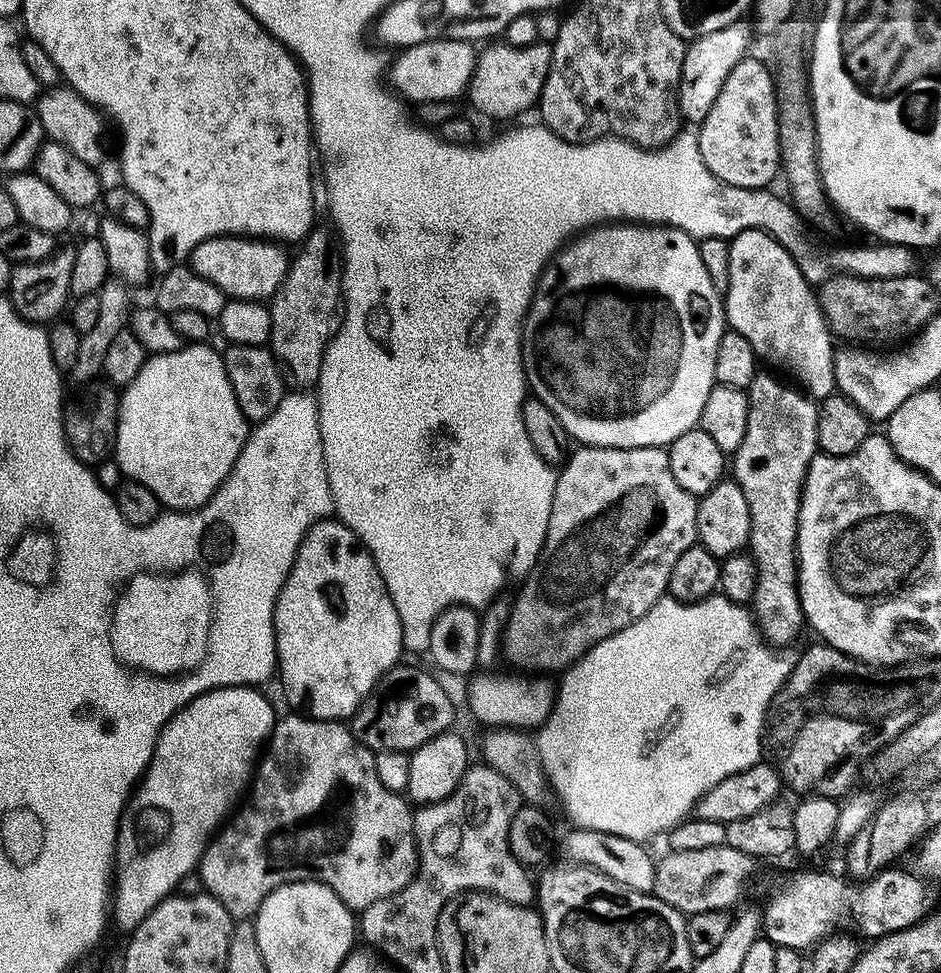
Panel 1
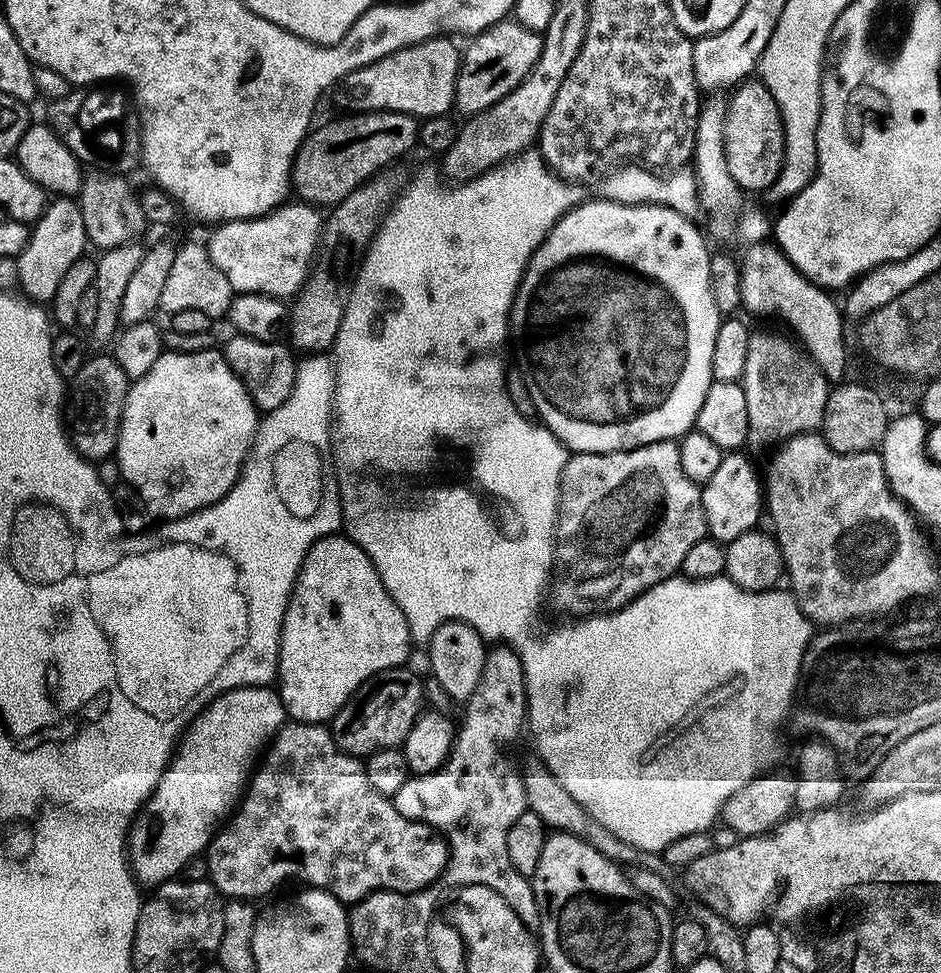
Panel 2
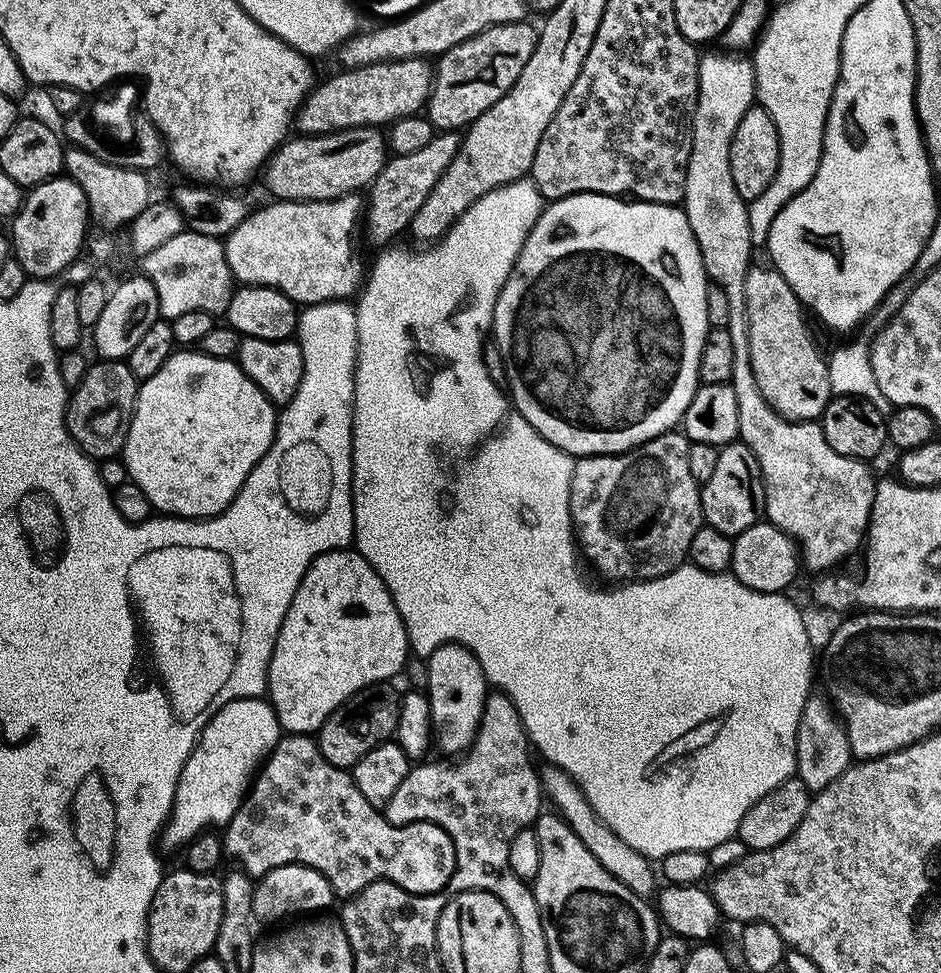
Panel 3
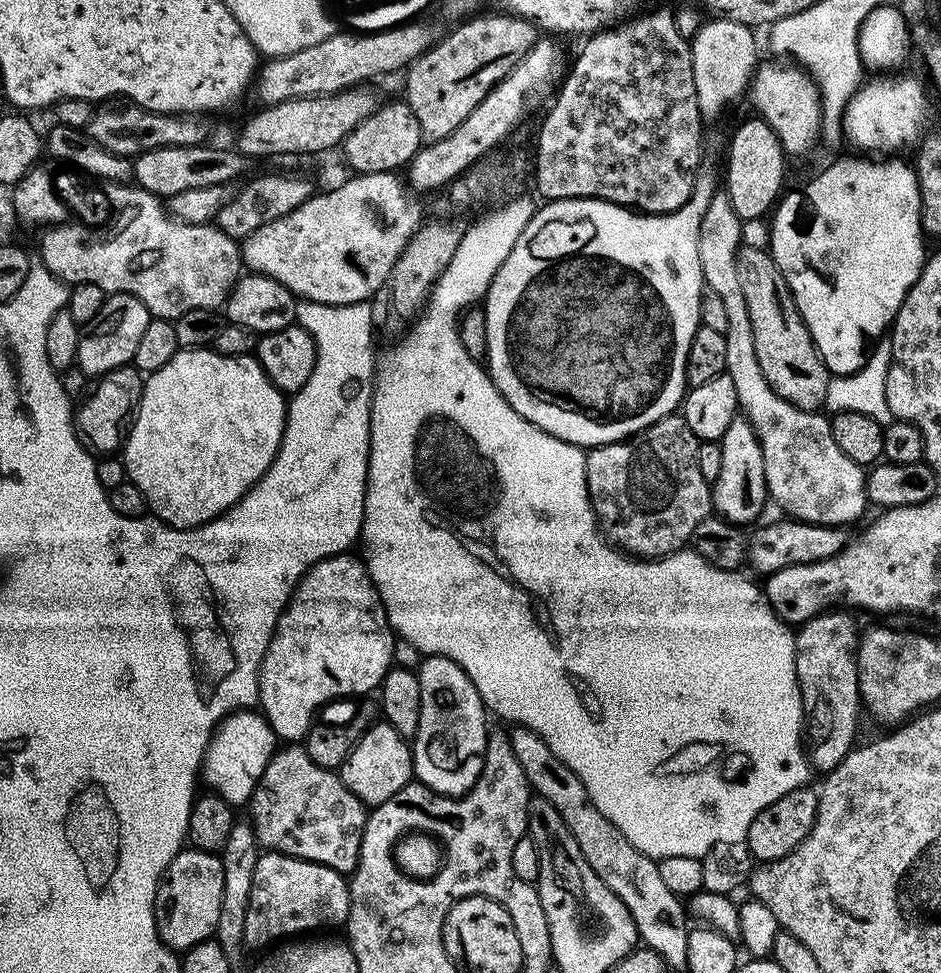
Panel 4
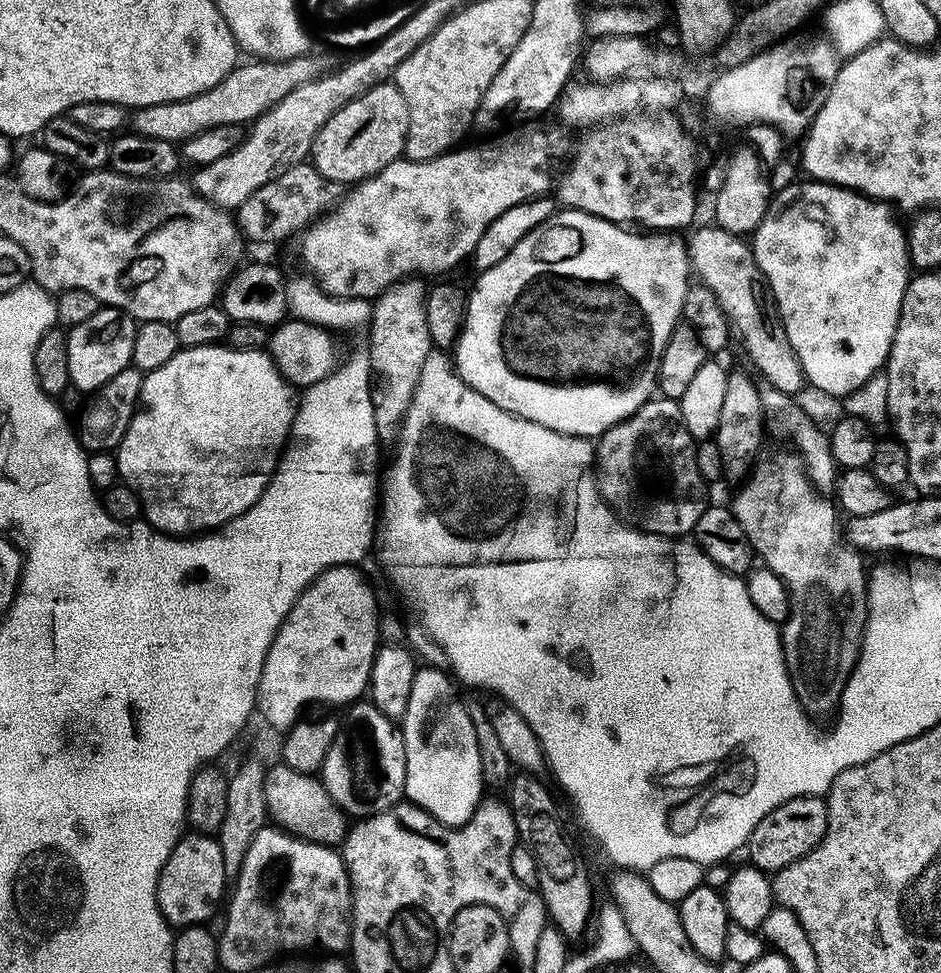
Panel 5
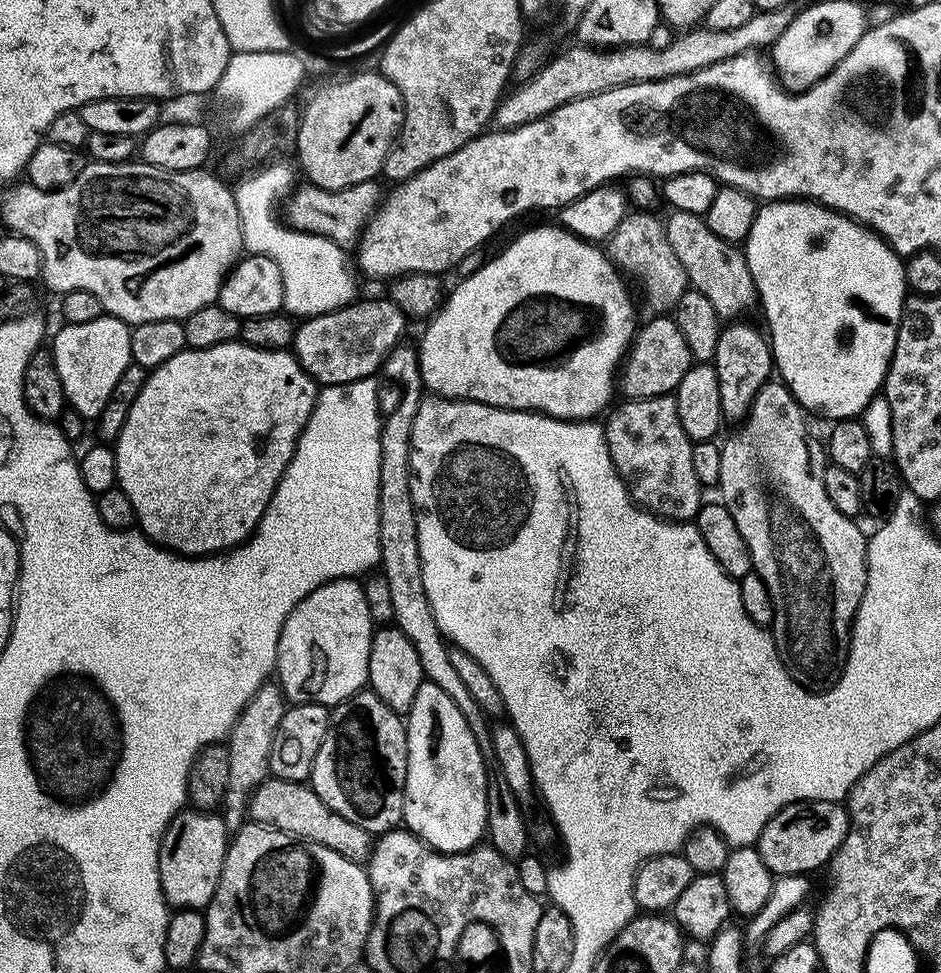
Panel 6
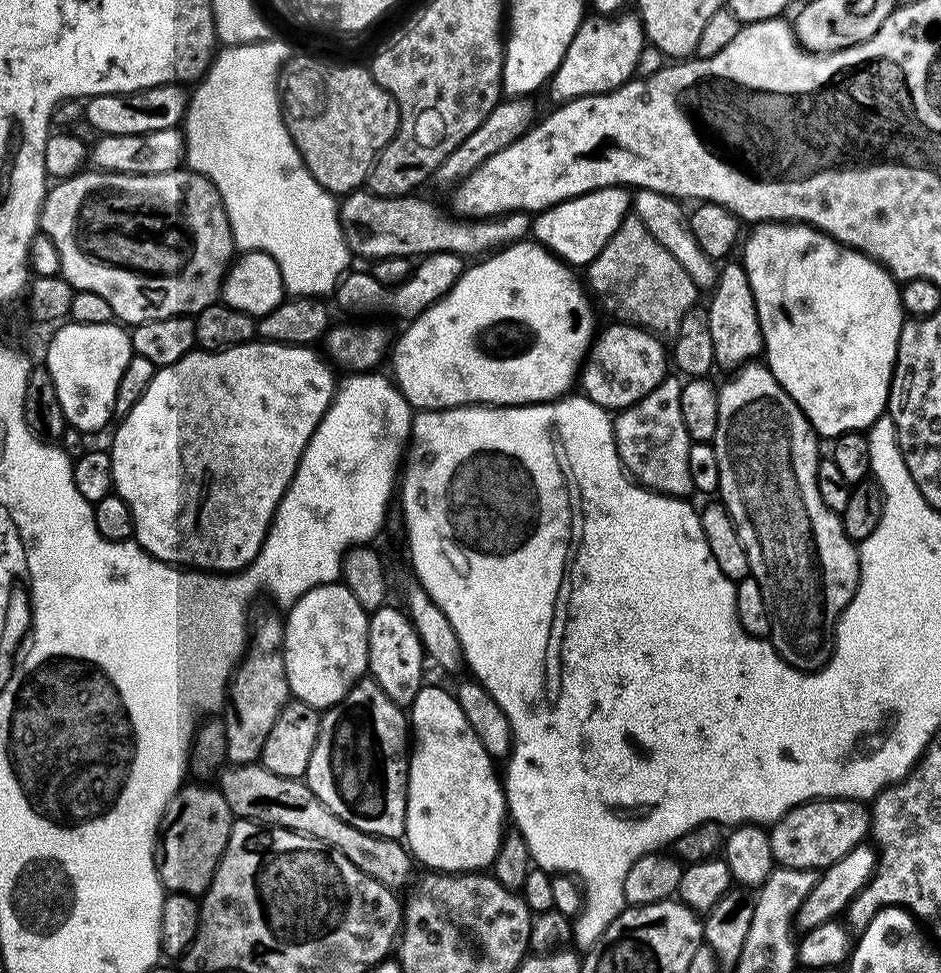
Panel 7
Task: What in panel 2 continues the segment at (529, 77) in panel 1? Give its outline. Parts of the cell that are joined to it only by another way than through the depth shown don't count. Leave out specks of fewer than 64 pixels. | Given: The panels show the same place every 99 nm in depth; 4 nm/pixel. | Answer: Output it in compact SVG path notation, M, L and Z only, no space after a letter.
M505 18L480 33L469 44L472 45L462 52L460 73L456 79L455 107L461 108L464 114L475 114L497 104L531 74L532 67L542 54L544 37L539 32L522 27L512 18Z

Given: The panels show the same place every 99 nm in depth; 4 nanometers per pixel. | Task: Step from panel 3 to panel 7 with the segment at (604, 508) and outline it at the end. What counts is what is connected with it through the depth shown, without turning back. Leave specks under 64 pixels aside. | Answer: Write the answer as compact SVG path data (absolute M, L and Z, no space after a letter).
M665 378L646 398L629 408L617 411L614 416L612 433L616 439L618 458L625 469L644 487L651 492L661 492L663 496L688 498L693 495L694 489L690 482L690 446L694 443L688 436L686 422L682 422L682 390L683 383L678 379Z

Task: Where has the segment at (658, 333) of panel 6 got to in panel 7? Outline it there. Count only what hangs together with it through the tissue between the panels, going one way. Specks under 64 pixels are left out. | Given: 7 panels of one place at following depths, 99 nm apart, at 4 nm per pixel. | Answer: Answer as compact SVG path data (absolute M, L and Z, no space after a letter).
M612 322L609 328L601 327L598 335L592 341L592 347L588 349L587 357L582 365L582 371L578 377L578 384L583 395L593 400L596 405L605 410L623 410L632 404L637 404L650 390L654 390L669 375L670 352L659 335L635 324Z

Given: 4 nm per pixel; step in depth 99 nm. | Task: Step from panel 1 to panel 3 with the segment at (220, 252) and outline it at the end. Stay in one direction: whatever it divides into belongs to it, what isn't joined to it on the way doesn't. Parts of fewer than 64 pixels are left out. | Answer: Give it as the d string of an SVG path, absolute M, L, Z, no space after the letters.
M353 194L330 201L286 200L269 202L265 208L257 207L229 236L223 237L226 262L233 277L244 286L276 288L298 306L355 297L366 276L365 269L360 269L359 258L352 253L352 223L362 216L359 198L361 200L359 195Z

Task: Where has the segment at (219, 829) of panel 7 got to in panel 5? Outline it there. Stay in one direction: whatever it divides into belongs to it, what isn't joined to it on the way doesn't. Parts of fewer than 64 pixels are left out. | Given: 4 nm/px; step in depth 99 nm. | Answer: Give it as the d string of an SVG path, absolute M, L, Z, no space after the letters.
M189 831L181 835L174 850L170 850L170 858L166 858L160 876L156 879L156 901L160 913L164 915L167 924L176 930L189 928L192 924L207 925L216 907L218 912L225 899L229 880L230 869L222 858L219 839L212 834Z

